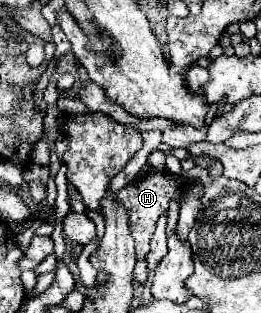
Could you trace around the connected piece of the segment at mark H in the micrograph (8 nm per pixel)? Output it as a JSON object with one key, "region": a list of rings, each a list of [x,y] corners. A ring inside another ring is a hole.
{"region":[[[154,150],[150,156],[148,156],[148,162],[150,166],[154,168],[156,174],[152,176],[144,176],[144,178],[136,178],[134,182],[130,182],[128,186],[124,186],[120,192],[116,192],[116,200],[128,210],[128,222],[130,222],[130,234],[136,242],[136,259],[137,263],[134,270],[134,279],[143,284],[148,278],[148,270],[144,256],[148,254],[150,250],[150,238],[154,234],[154,228],[156,228],[156,222],[160,216],[164,216],[168,212],[168,206],[172,200],[184,200],[186,196],[186,188],[188,188],[188,182],[182,178],[182,176],[172,176],[168,174],[166,170],[166,162],[164,162],[164,154]]]}

